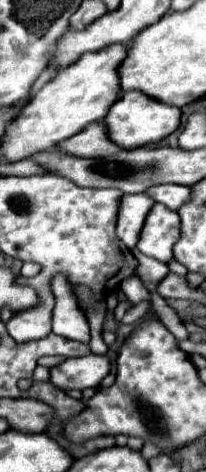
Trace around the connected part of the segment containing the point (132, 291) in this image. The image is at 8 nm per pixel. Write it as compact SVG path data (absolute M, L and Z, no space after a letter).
M131 276L129 280L123 280L121 290L125 292L125 296L127 296L133 304L139 304L141 300L149 300L149 292L145 290L143 282L139 280L139 276Z

